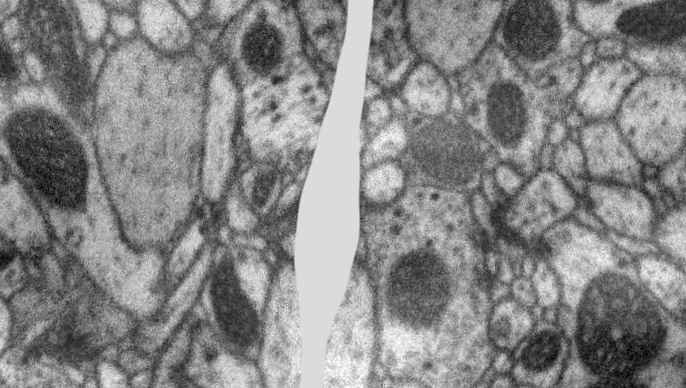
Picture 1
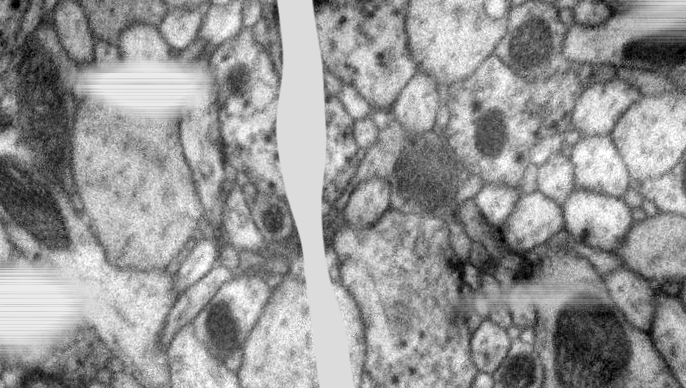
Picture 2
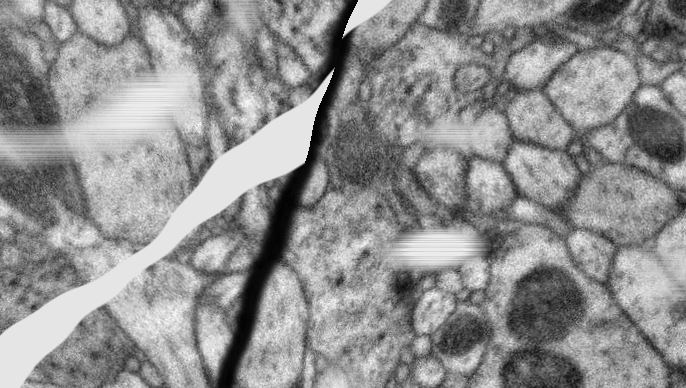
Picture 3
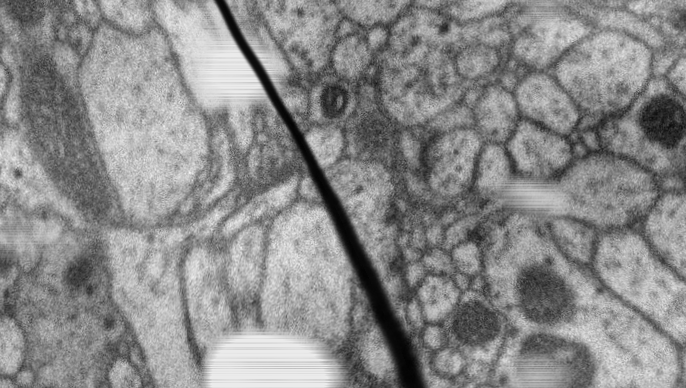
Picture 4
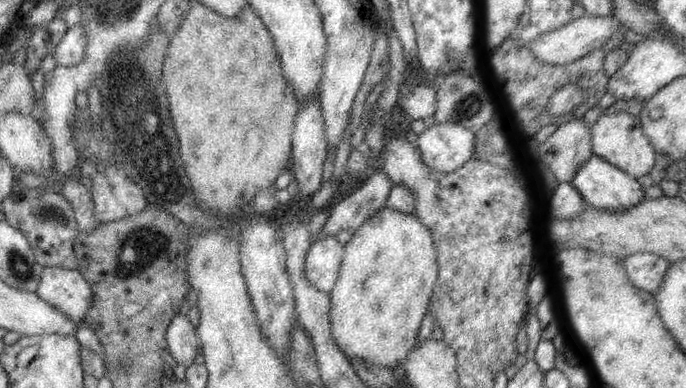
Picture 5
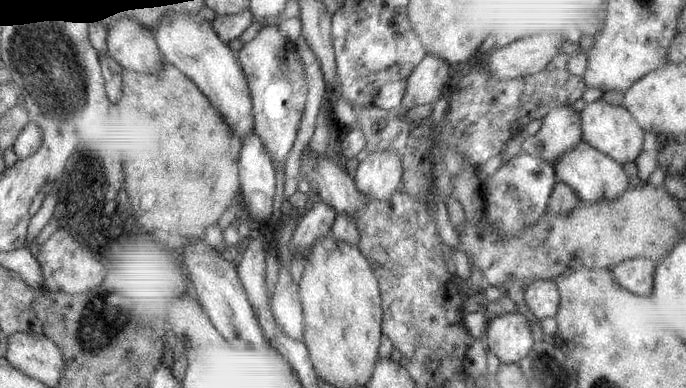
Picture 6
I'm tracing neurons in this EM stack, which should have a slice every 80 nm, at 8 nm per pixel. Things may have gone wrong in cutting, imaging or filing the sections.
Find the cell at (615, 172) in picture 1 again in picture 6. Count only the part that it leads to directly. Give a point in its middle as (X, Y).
(609, 128)

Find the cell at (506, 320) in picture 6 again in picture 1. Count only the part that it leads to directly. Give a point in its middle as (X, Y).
(509, 321)

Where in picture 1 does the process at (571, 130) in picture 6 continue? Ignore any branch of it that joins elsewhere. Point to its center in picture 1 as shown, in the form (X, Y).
(568, 159)

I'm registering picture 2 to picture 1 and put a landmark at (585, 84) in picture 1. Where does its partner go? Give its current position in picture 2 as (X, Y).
(581, 108)

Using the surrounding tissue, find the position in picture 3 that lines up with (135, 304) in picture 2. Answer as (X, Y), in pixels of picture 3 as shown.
(149, 296)

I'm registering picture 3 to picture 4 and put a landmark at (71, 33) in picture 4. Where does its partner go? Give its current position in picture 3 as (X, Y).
(38, 39)

